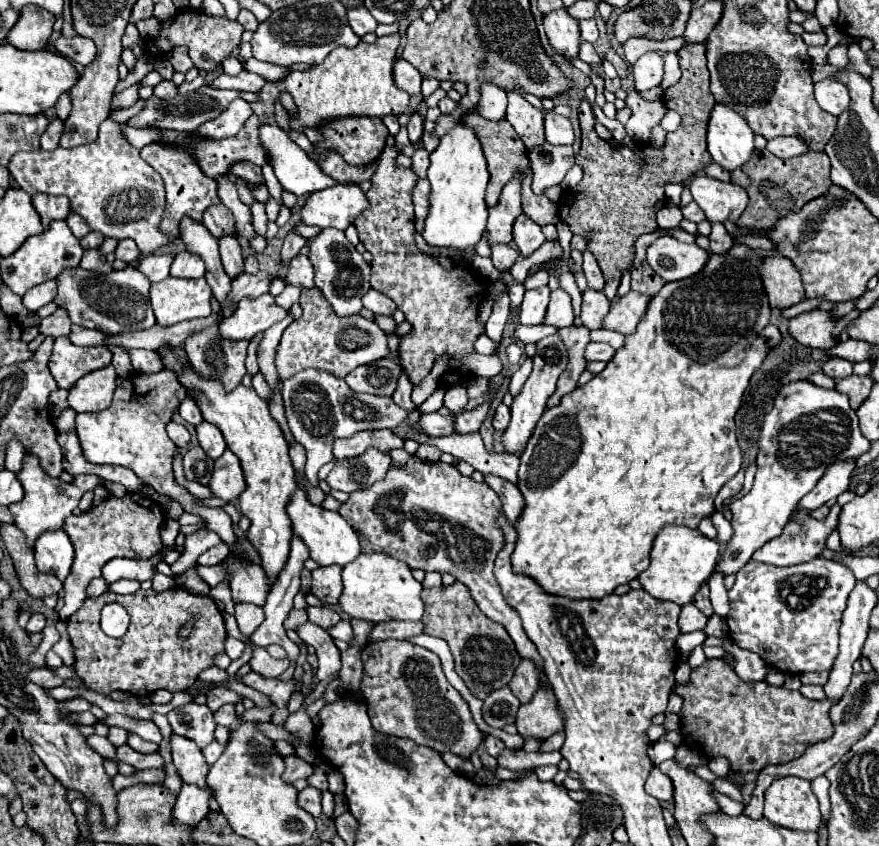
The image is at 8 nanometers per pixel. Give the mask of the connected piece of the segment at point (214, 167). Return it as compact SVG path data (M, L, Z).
M252 114L250 118L246 120L244 128L234 136L234 138L226 138L226 140L198 140L198 138L192 138L190 134L178 134L178 132L164 132L164 142L178 142L178 144L186 144L188 148L192 148L192 154L196 156L202 172L210 178L218 178L218 176L224 176L232 164L236 162L252 162L256 166L264 166L268 164L268 152L264 150L262 142L260 142L260 126L262 124L268 124L262 116L256 116Z

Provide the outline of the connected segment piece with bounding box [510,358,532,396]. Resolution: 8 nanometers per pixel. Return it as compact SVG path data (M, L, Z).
M528 358L528 360L520 366L520 370L514 372L514 376L512 376L512 380L510 380L510 394L512 394L512 396L518 396L518 392L522 390L524 382L526 382L526 376L530 374L530 370L532 370L532 360Z

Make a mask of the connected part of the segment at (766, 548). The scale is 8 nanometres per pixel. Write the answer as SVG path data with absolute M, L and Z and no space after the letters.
M834 504L826 520L808 518L800 524L796 524L796 520L788 520L788 524L782 530L782 536L778 536L778 538L770 540L768 544L764 544L762 548L758 548L752 558L758 562L764 562L764 564L772 564L772 566L794 566L794 564L816 560L822 554L822 550L826 548L828 534L838 526L838 514L840 514L840 506Z

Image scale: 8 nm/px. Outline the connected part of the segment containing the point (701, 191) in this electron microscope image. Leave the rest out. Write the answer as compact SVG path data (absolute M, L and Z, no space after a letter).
M694 176L688 184L694 202L710 222L736 222L748 206L748 194L738 184L726 184L708 176Z

